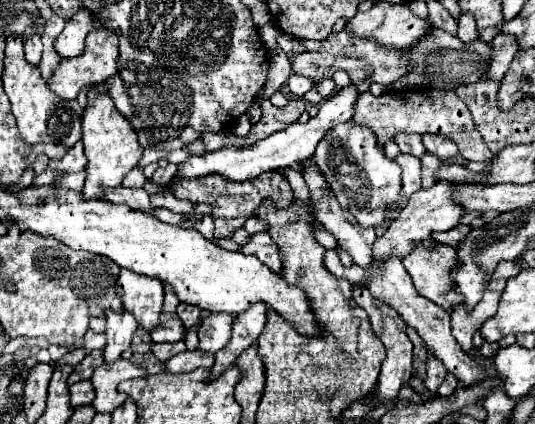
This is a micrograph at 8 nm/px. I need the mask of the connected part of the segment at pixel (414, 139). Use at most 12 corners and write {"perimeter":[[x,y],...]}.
{"perimeter":[[396,134],[400,152],[422,158],[420,134]]}

